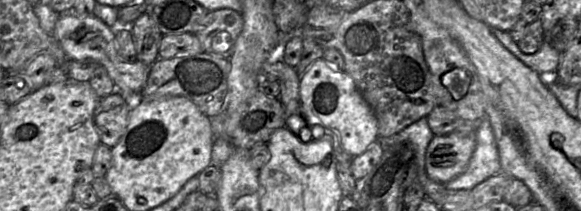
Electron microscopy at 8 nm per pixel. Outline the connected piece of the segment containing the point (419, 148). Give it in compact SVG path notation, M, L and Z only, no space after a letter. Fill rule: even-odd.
M423 117L400 133L389 138L379 138L379 140L381 140L382 144L409 141L413 148L419 171L426 170L426 151L430 141L433 139L433 136L434 134L428 124L428 118Z

